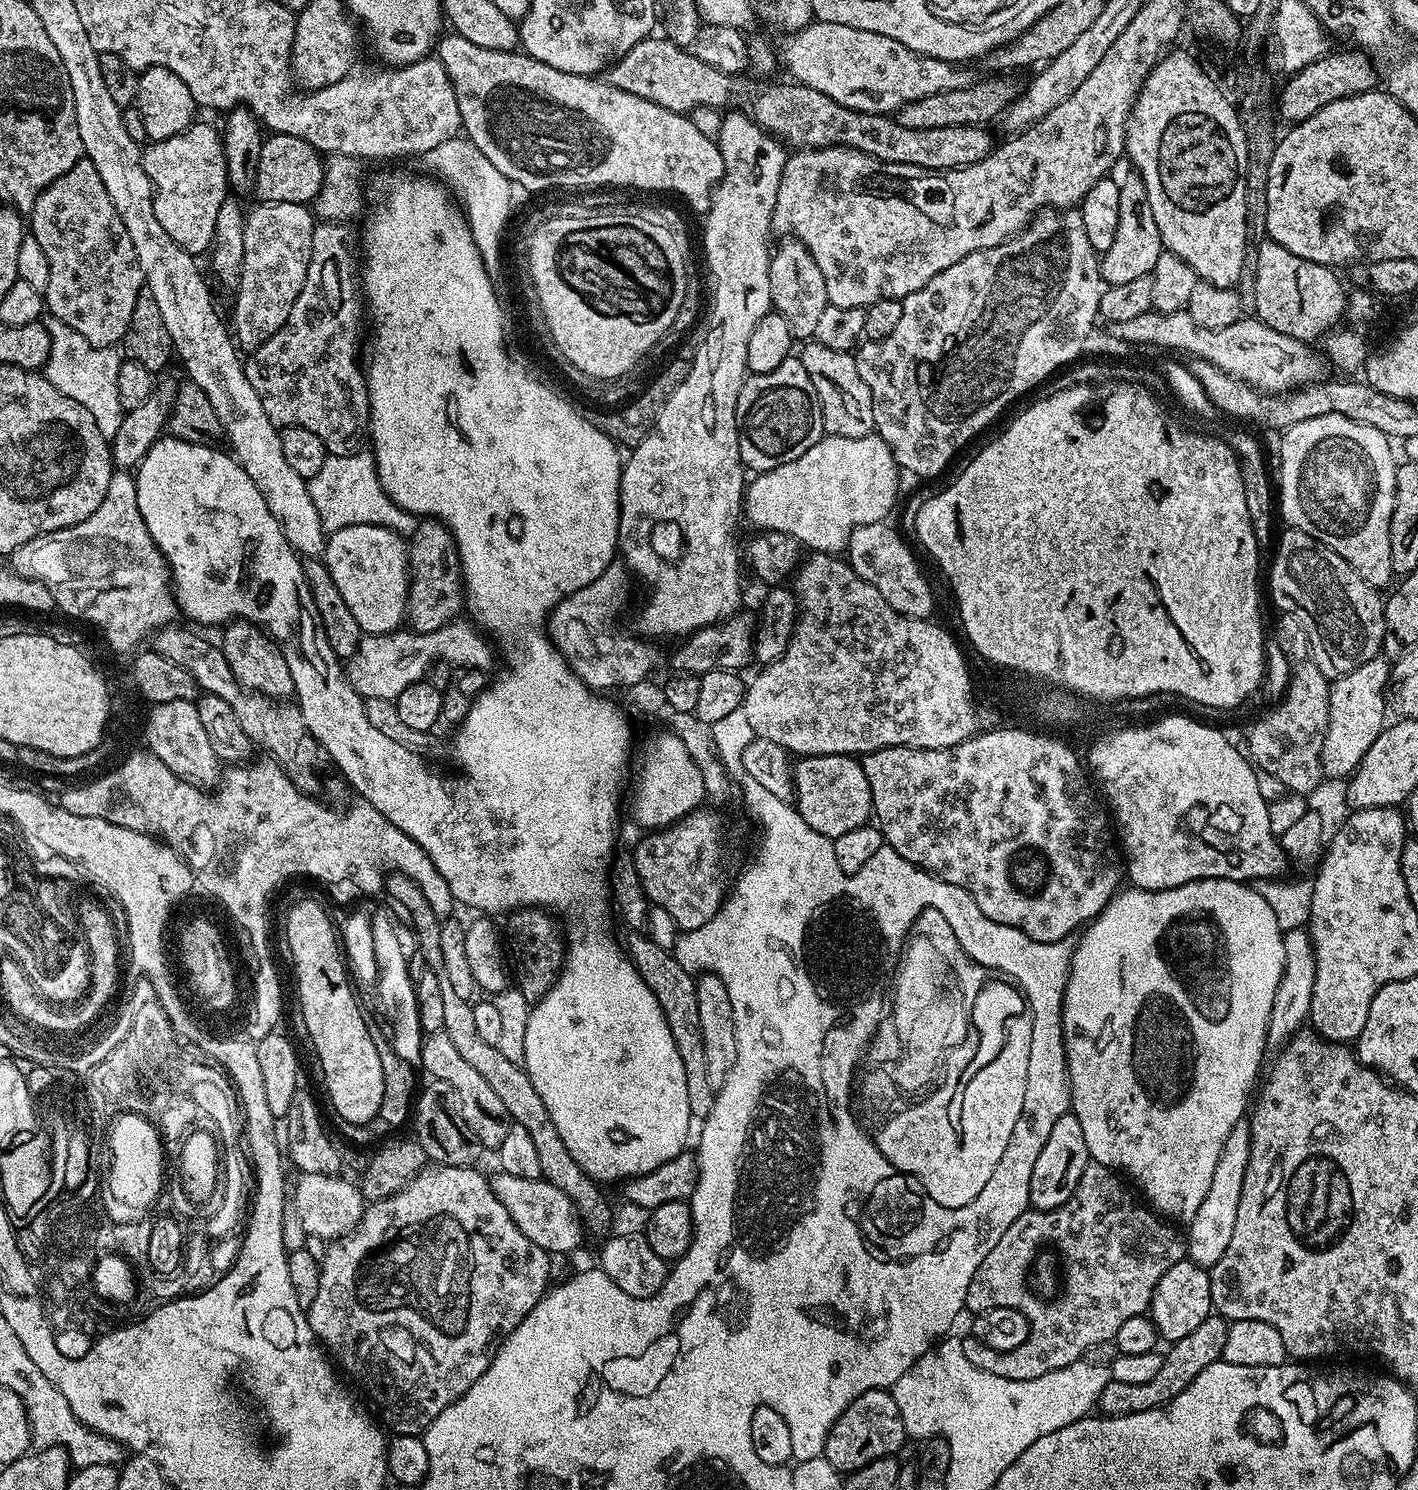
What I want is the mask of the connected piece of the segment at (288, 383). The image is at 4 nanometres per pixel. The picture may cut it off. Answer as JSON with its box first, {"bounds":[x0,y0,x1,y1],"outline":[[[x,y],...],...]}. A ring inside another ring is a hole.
{"bounds":[244,222,369,456],"outline":[[[320,222],[314,230],[314,242],[310,242],[310,266],[306,270],[306,282],[302,286],[302,294],[298,294],[298,302],[294,302],[294,310],[290,310],[290,318],[286,318],[286,326],[274,334],[262,346],[254,349],[247,359],[244,360],[244,373],[250,378],[250,386],[262,398],[262,410],[266,410],[266,418],[277,428],[289,428],[297,424],[313,434],[318,434],[326,446],[328,453],[334,456],[354,456],[365,447],[369,439],[368,434],[368,387],[364,381],[362,371],[362,340],[360,344],[360,327],[366,324],[366,304],[361,296],[361,281],[358,279],[358,240],[352,237],[349,225],[344,222]]]}

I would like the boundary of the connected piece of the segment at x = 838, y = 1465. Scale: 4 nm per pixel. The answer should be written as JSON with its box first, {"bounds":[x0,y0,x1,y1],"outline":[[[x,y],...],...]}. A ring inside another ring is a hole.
{"bounds":[824,1388,906,1474],"outline":[[[882,1388],[866,1390],[835,1422],[826,1438],[824,1456],[841,1474],[857,1472],[875,1460],[895,1457],[896,1451],[906,1443],[902,1414],[898,1414],[898,1406],[894,1402],[891,1391]]]}

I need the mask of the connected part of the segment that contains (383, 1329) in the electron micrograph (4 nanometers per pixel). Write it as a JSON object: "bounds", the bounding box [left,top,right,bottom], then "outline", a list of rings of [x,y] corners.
{"bounds":[307,1163,550,1436],"outline":[[[429,1163],[392,1197],[369,1203],[360,1223],[347,1236],[331,1241],[319,1261],[321,1278],[318,1280],[318,1294],[315,1295],[314,1304],[307,1310],[312,1333],[330,1353],[331,1359],[337,1365],[340,1363],[345,1374],[384,1411],[383,1423],[388,1423],[393,1428],[393,1433],[402,1436],[420,1436],[434,1422],[434,1418],[438,1418],[438,1414],[446,1410],[446,1406],[462,1398],[462,1394],[466,1394],[466,1390],[470,1390],[470,1386],[474,1386],[474,1382],[478,1382],[478,1378],[486,1374],[503,1340],[521,1324],[530,1310],[534,1310],[534,1306],[550,1287],[550,1253],[542,1250],[542,1246],[534,1246],[534,1242],[530,1242],[530,1238],[526,1238],[526,1234],[518,1230],[514,1218],[506,1214],[506,1206],[498,1202],[489,1177],[484,1177],[478,1169],[476,1166],[459,1168],[449,1164]]]}

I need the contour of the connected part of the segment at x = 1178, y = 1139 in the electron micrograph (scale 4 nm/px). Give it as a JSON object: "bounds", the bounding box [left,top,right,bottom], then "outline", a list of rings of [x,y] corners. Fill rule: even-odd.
{"bounds":[1062,878,1284,1222],"outline":[[[1206,878],[1157,892],[1131,886],[1125,888],[1125,892],[1124,889],[1117,891],[1099,916],[1087,925],[1088,936],[1082,937],[1080,941],[1077,939],[1074,944],[1072,968],[1068,971],[1062,1010],[1064,1052],[1068,1056],[1068,1084],[1072,1088],[1070,1112],[1078,1118],[1078,1122],[1082,1122],[1082,1134],[1086,1137],[1086,1150],[1091,1159],[1125,1177],[1132,1176],[1133,1182],[1144,1188],[1143,1199],[1161,1217],[1169,1221],[1190,1222],[1194,1214],[1198,1214],[1198,1206],[1202,1206],[1210,1190],[1218,1157],[1222,1155],[1222,1146],[1226,1138],[1230,1138],[1230,1130],[1234,1130],[1239,1120],[1245,1119],[1250,1108],[1250,1097],[1257,1087],[1256,1075],[1260,1072],[1260,1063],[1264,1060],[1268,1043],[1268,1023],[1274,1006],[1274,990],[1278,990],[1284,965],[1284,937],[1278,926],[1278,918],[1274,918],[1274,912],[1269,908],[1263,909],[1264,920],[1250,920],[1254,914],[1253,907],[1256,904],[1263,905],[1264,899],[1255,887],[1238,880]],[[1255,928],[1260,932],[1268,932],[1268,964],[1264,964],[1264,960],[1256,960],[1256,964],[1260,964],[1260,968],[1256,968],[1256,1000],[1240,1000],[1240,1024],[1232,1028],[1232,1024],[1224,1024],[1224,1020],[1232,1016],[1232,956],[1228,956],[1228,936],[1224,936],[1224,932],[1253,932]]]}

